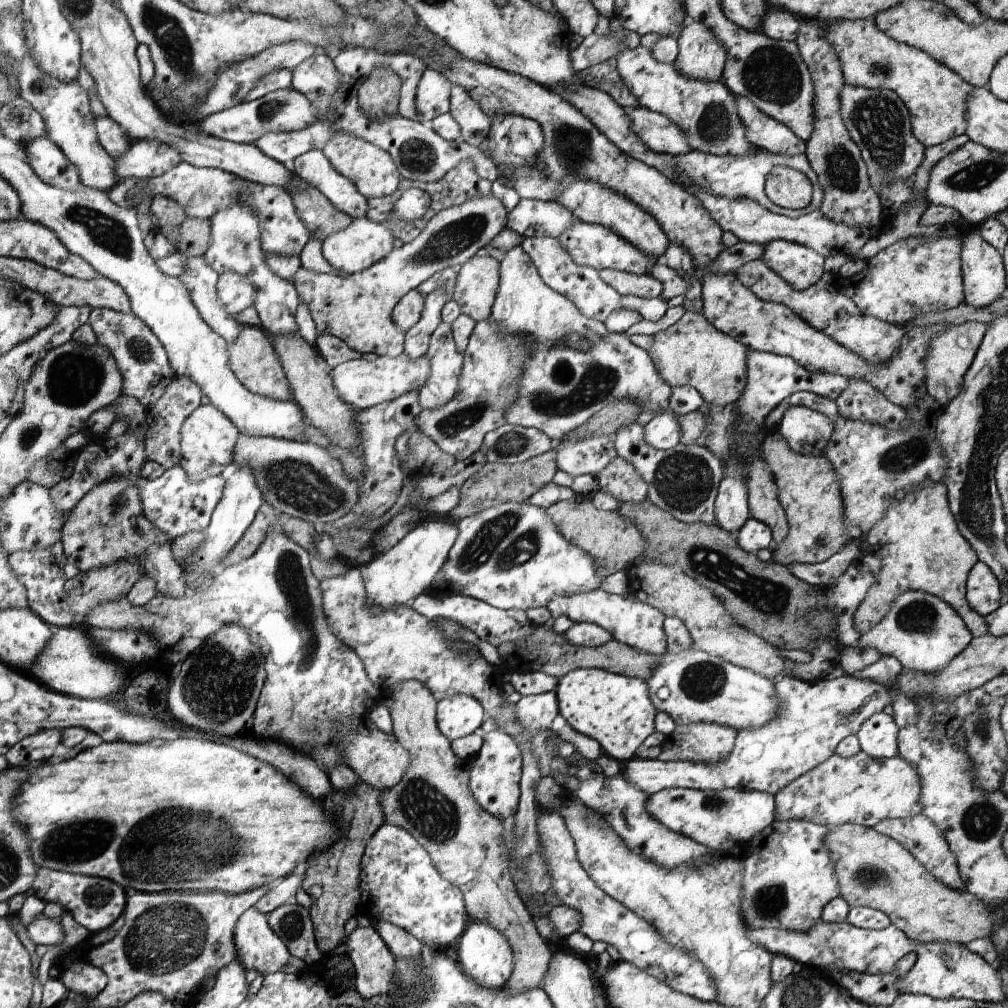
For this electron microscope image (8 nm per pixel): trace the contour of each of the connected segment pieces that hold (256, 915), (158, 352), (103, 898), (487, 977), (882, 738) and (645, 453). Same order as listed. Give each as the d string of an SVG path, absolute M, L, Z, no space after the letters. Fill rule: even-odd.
M255 907L241 914L240 920L236 922L234 936L237 945L236 960L241 962L247 971L254 968L257 974L261 974L263 977L280 971L291 956L285 942L282 942L282 939L274 932L274 928L270 926L267 914L259 912Z
M92 309L89 323L96 335L97 344L110 350L114 356L123 376L123 394L136 397L146 410L152 408L178 376L170 364L168 351L161 346L158 337L141 318L112 309Z
M42 867L34 877L30 893L41 898L45 903L61 904L65 911L72 914L78 924L89 930L90 934L114 924L123 915L122 910L125 910L124 890L110 878L77 875Z
M470 921L469 928L462 933L461 941L458 942L458 964L469 978L482 988L502 989L512 976L515 961L513 949L501 931L489 923Z
M882 712L865 720L856 735L861 750L868 756L889 759L899 754L899 729L894 717Z
M638 423L620 428L616 433L617 455L635 466L649 484L648 500L668 511L683 523L718 525L717 492L724 477L724 463L711 450L700 445L678 443L665 451L656 450L645 441L645 427Z

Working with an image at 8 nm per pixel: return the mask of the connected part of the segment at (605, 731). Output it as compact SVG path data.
M582 667L558 680L555 691L559 714L566 722L577 732L597 740L602 754L616 759L622 765L636 756L638 746L657 730L657 707L650 696L647 682L638 677Z

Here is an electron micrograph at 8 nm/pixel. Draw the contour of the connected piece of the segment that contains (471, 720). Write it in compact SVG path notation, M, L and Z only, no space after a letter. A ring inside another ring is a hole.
M459 694L438 702L438 726L448 740L474 733L486 719L485 708L477 698Z

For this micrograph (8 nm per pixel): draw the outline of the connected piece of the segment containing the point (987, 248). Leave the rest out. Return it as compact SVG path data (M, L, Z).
M974 226L974 229L975 231L959 235L962 255L961 271L965 292L964 302L973 307L985 307L997 298L1002 298L1003 292L1007 289L1006 273L1000 251L981 237L978 226Z

